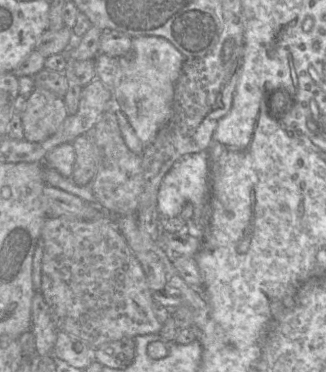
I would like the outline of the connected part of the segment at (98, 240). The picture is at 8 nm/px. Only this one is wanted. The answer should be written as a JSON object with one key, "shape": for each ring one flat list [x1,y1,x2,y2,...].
{"shape":[[103,213,90,221,47,217,40,233,40,239,44,242,41,293,52,320,58,331,66,332,95,349,122,338,158,334,163,327,153,311,152,293,142,266,116,226,113,216]]}

